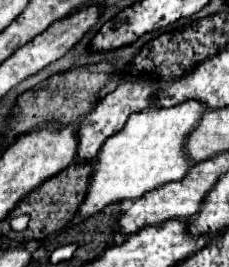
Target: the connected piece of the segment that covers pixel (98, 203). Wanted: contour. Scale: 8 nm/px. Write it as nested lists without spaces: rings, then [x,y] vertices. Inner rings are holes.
[[[186,102],[172,108],[150,106],[132,114],[126,126],[104,142],[96,162],[92,162],[86,198],[78,208],[78,216],[92,216],[108,204],[142,198],[150,190],[184,178],[188,166],[192,166],[184,152],[186,136],[192,128],[196,128],[196,122],[204,112],[202,104]]]

